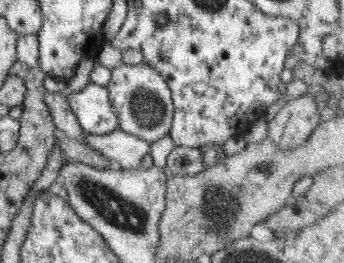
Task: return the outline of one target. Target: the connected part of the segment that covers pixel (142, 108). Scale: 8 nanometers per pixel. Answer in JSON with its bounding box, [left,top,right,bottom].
[106,62,174,145]

